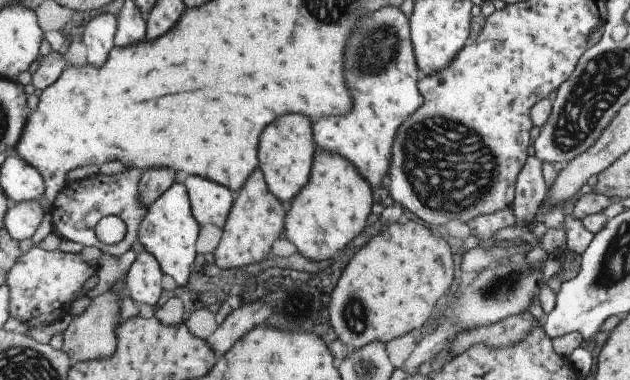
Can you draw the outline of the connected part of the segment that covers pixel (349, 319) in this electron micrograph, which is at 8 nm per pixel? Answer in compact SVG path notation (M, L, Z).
M394 222L370 238L346 264L330 296L330 324L350 349L370 341L383 343L420 328L436 314L434 306L453 281L452 250L418 222Z

